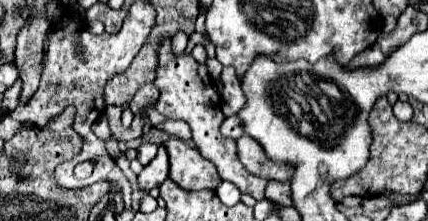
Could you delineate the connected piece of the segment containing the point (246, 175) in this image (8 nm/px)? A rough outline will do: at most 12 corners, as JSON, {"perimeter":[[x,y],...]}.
{"perimeter":[[157,47],[157,111],[191,127],[221,179],[263,199],[235,139],[221,137],[221,97],[207,65]]}

